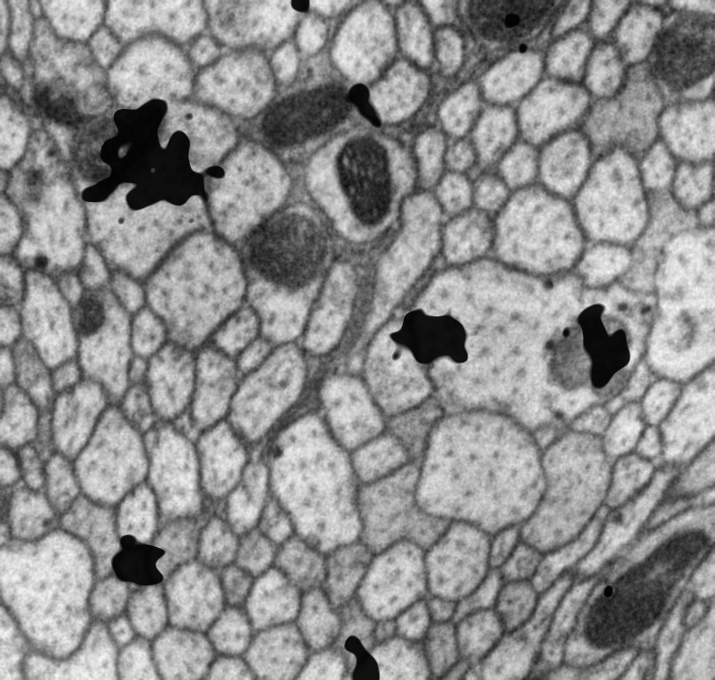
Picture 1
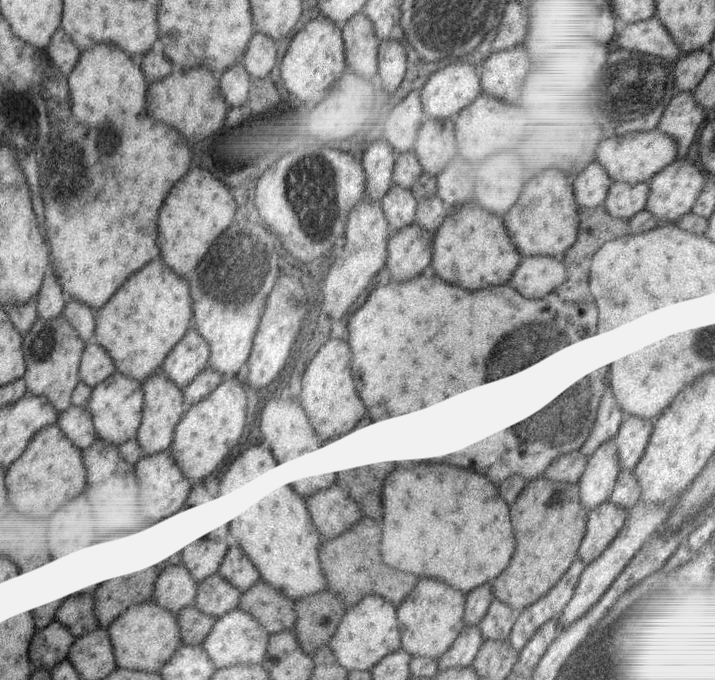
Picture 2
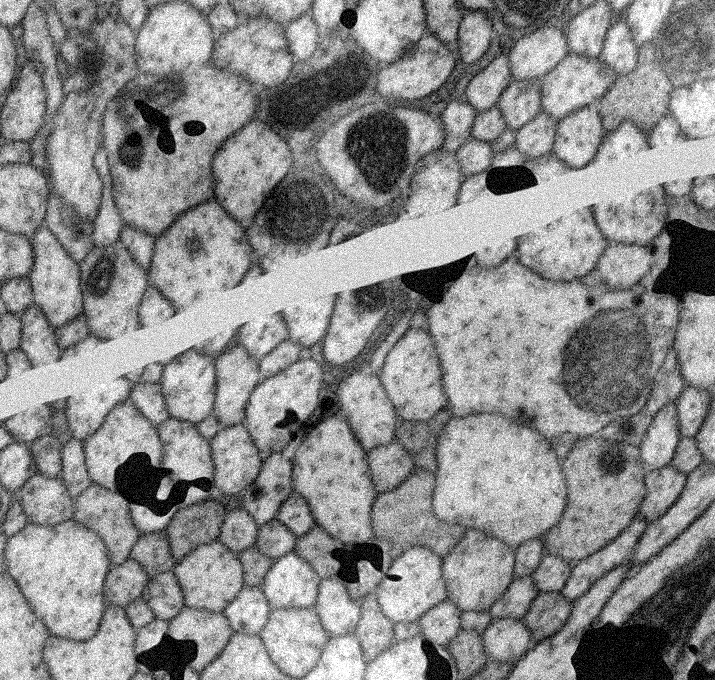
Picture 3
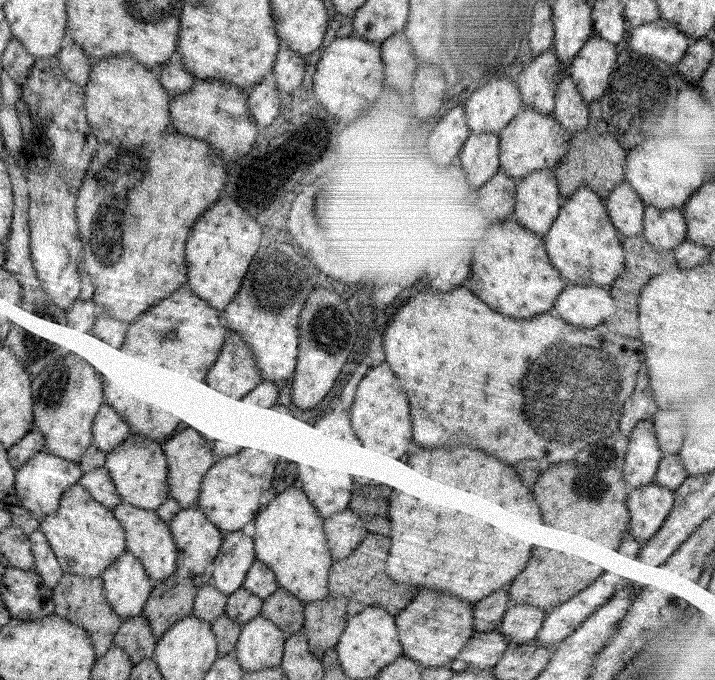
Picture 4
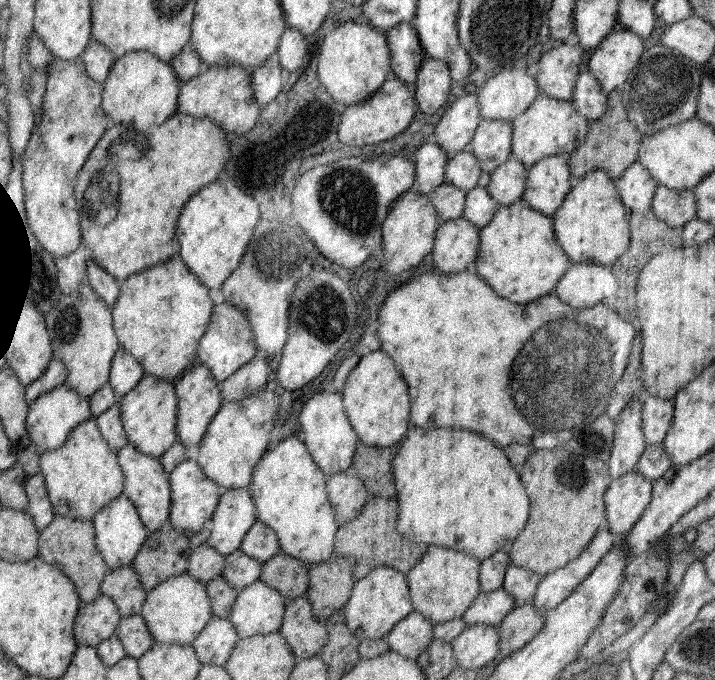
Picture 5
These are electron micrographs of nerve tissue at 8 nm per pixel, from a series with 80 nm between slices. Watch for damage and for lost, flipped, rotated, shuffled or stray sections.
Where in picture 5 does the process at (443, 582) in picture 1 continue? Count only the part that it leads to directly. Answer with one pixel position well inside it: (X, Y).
(442, 586)

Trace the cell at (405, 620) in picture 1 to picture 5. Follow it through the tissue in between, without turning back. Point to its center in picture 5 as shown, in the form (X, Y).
(409, 638)

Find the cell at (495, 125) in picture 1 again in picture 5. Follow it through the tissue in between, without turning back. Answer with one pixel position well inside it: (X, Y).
(491, 144)

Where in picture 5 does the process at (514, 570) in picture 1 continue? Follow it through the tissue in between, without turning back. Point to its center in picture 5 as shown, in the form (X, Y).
(521, 584)

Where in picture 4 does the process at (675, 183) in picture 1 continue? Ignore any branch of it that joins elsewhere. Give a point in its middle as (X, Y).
(663, 230)

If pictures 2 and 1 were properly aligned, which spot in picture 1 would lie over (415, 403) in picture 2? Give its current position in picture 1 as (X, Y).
(482, 390)

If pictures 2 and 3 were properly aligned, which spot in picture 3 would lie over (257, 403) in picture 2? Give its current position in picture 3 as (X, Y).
(334, 380)

